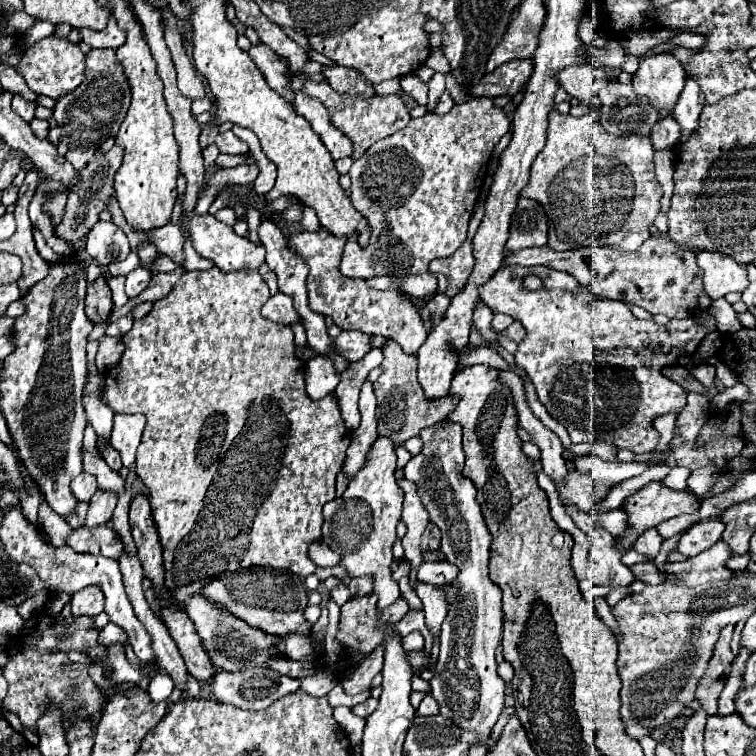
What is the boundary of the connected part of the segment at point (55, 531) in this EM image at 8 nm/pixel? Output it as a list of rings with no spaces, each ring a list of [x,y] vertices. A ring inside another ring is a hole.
[[[47,501],[41,503],[39,507],[39,529],[45,535],[45,539],[53,545],[65,545],[65,535],[69,535],[71,527],[65,523],[65,519],[61,515],[57,515]]]

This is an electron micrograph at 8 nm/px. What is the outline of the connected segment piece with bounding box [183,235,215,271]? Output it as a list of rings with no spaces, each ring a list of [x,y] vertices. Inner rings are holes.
[[[185,235],[185,265],[183,267],[187,271],[189,269],[209,269],[209,267],[215,267],[209,259],[203,259],[201,255],[197,255],[197,251],[189,243],[189,237],[187,235]]]

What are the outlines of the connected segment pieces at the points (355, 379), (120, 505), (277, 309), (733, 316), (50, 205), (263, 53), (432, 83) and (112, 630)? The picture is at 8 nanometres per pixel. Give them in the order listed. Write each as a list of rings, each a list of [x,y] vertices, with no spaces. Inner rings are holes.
[[[373,349],[365,355],[365,359],[359,359],[357,363],[349,363],[349,367],[341,373],[341,383],[335,389],[335,397],[337,397],[341,413],[343,413],[341,417],[345,419],[345,425],[349,429],[359,427],[359,421],[361,421],[359,407],[357,407],[359,391],[361,391],[363,381],[369,375],[369,371],[381,365],[381,359],[383,359],[381,349]]]
[[[134,462],[129,468],[129,474],[125,478],[126,491],[118,498],[116,508],[112,515],[113,529],[116,530],[130,555],[137,554],[137,548],[132,538],[129,525],[129,508],[132,500],[132,484],[137,478],[136,463]]]
[[[277,293],[273,295],[261,309],[261,315],[265,315],[265,319],[271,319],[271,321],[277,321],[277,323],[285,323],[285,325],[293,325],[293,323],[299,323],[299,315],[297,311],[293,309],[293,301],[289,299],[289,295],[285,293]]]
[[[724,298],[713,300],[708,310],[714,315],[720,333],[735,333],[743,327],[732,305]]]
[[[65,191],[63,193],[53,193],[49,201],[45,203],[45,209],[51,213],[53,223],[61,221],[61,215],[65,213]]]
[[[265,43],[253,45],[249,49],[249,55],[265,75],[265,81],[269,83],[269,87],[281,93],[287,101],[293,101],[293,91],[289,89],[289,77],[285,77],[285,69],[287,69],[285,61],[281,61],[281,57]]]
[[[435,73],[431,79],[429,79],[429,105],[427,105],[427,111],[431,111],[437,103],[437,99],[443,95],[445,91],[445,75],[443,73]]]
[[[113,623],[105,625],[105,627],[99,631],[97,641],[99,641],[99,645],[103,645],[103,647],[113,645],[113,643],[121,643],[121,645],[125,645],[125,643],[127,643],[125,633],[121,631],[121,627],[117,627],[117,625],[113,625]]]

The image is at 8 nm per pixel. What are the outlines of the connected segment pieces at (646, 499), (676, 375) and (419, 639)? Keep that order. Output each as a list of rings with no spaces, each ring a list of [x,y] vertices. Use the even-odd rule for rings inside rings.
[[[653,481],[653,483],[645,485],[645,487],[639,489],[637,493],[629,495],[629,497],[625,499],[625,503],[621,505],[621,509],[627,513],[627,529],[625,529],[625,533],[621,533],[621,535],[617,537],[615,549],[617,549],[619,553],[625,553],[625,551],[633,549],[637,537],[639,537],[643,531],[647,531],[647,529],[651,529],[651,527],[657,527],[657,525],[663,523],[665,519],[671,519],[671,517],[677,517],[677,515],[683,515],[683,513],[693,513],[697,507],[699,507],[699,501],[697,501],[691,493],[687,493],[687,491],[671,491],[671,489],[667,489],[665,485],[661,485],[659,481]]]
[[[673,365],[673,367],[665,367],[663,371],[669,379],[673,379],[675,383],[679,383],[685,391],[695,391],[695,393],[703,393],[703,385],[697,379],[691,379],[689,369],[685,369],[683,365]]]
[[[413,631],[407,637],[403,637],[401,643],[403,643],[405,651],[413,651],[413,649],[421,649],[425,645],[425,639],[423,639],[423,635],[419,631]]]

